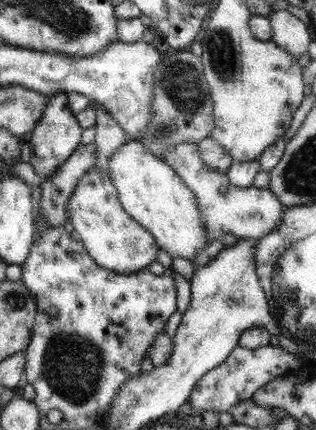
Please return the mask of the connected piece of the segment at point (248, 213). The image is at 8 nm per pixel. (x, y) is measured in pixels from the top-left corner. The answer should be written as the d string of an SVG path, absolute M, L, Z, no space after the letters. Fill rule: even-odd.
M192 140L183 141L164 152L161 158L174 168L182 181L196 194L201 218L211 241L221 239L228 233L239 239L259 240L281 224L286 206L278 200L277 194L272 193L270 188L260 189L252 185L242 188L232 185L226 172L216 171L205 162L198 143Z

